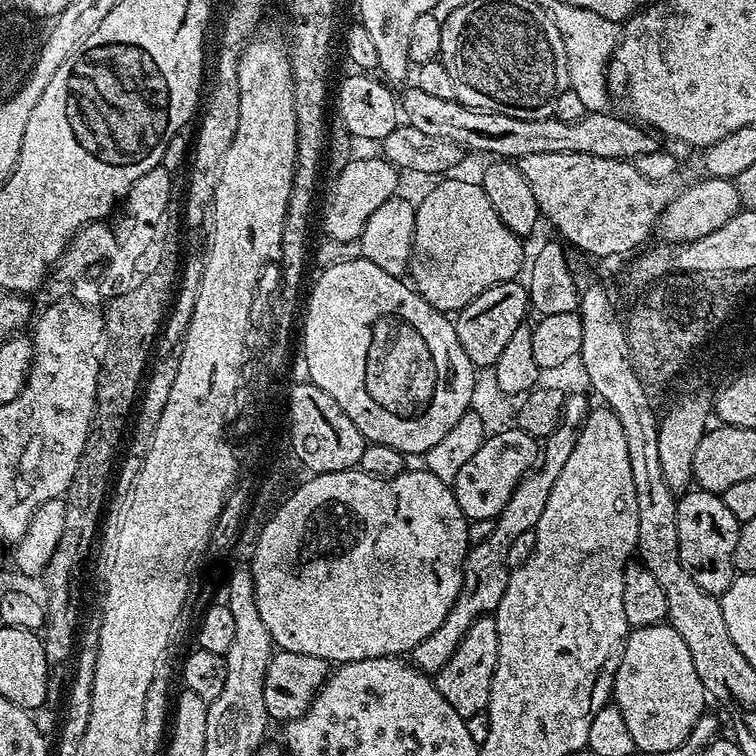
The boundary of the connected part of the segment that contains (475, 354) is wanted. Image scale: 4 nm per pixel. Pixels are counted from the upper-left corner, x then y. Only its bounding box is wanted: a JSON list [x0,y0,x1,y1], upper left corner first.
[454,279,530,369]

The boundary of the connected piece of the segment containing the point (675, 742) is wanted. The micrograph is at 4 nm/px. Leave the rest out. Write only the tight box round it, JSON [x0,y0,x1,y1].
[610,622,706,754]

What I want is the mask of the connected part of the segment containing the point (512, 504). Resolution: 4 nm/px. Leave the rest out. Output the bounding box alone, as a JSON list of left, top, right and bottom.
[411,392,590,674]

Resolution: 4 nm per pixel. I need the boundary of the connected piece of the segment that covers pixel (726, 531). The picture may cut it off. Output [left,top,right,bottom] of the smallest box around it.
[676,490,741,597]

